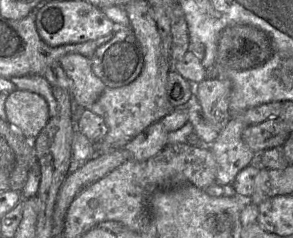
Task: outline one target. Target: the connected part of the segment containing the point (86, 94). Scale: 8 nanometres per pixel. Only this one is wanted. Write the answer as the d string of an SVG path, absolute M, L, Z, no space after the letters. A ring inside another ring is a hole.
M69 53L58 62L73 82L71 97L74 103L79 108L89 109L106 88L92 71L90 59L78 53Z

